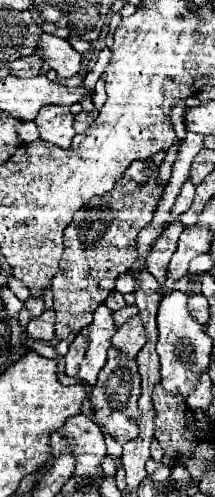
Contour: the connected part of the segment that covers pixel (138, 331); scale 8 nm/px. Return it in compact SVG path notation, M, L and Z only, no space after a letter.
M133 316L129 318L111 338L111 342L115 346L119 346L119 350L123 350L125 354L137 356L137 352L143 348L143 344L147 342L147 334L145 334L145 324L141 322L141 316Z

